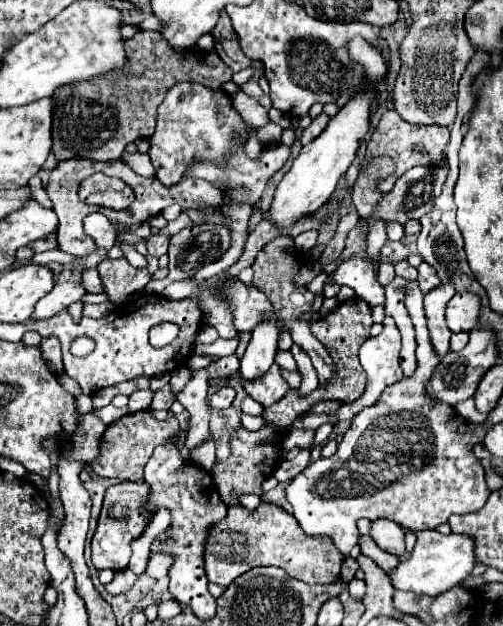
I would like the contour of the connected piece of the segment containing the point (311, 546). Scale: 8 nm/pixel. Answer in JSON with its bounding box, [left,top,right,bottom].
[205,504,343,586]

